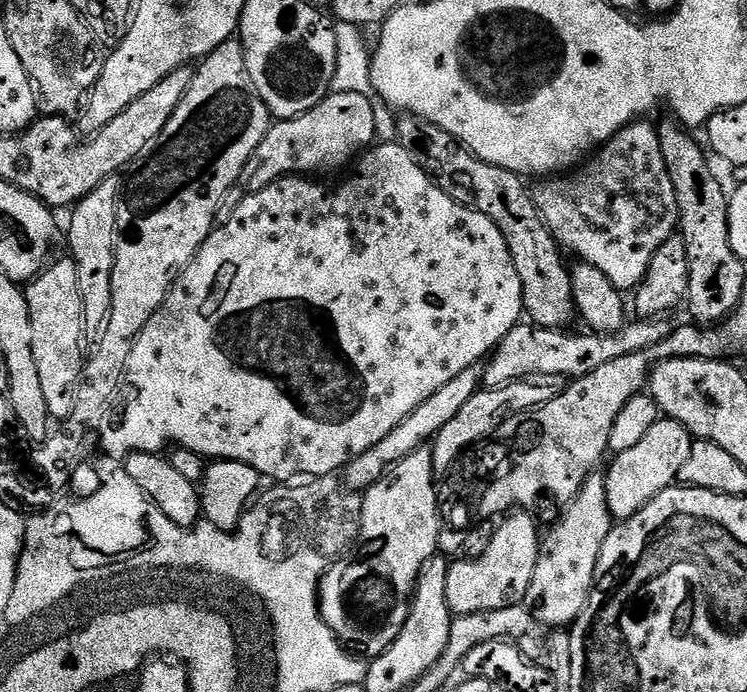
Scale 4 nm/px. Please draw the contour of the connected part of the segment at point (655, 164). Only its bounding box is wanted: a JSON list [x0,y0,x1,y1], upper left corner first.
[531,118,680,290]

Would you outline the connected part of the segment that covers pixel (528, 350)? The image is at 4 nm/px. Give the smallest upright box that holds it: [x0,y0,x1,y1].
[483,318,670,390]

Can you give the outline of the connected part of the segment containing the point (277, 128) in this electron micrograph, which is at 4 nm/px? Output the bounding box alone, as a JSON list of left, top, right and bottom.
[238,92,376,193]

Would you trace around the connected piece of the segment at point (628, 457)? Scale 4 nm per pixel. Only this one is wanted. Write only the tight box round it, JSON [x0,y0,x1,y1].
[604,418,693,521]

